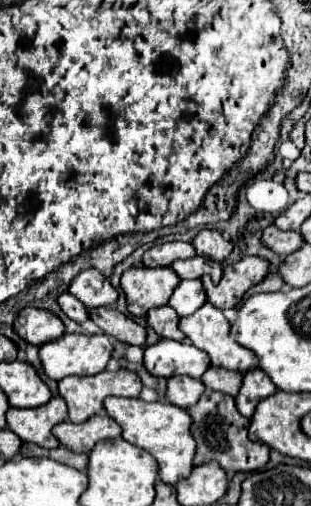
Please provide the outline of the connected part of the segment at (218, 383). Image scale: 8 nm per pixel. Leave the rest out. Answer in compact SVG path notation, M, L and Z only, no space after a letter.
M209 367L203 377L201 377L203 385L213 389L213 391L221 391L227 395L237 395L241 383L243 383L243 375L237 371L227 371L221 367Z

